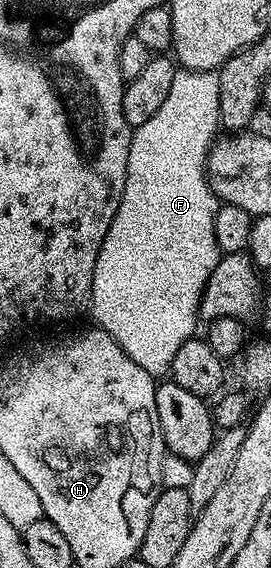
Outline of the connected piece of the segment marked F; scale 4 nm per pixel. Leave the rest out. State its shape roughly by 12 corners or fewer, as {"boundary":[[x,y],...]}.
{"boundary":[[215,71],[130,135],[89,313],[144,372],[195,337],[220,251]]}

